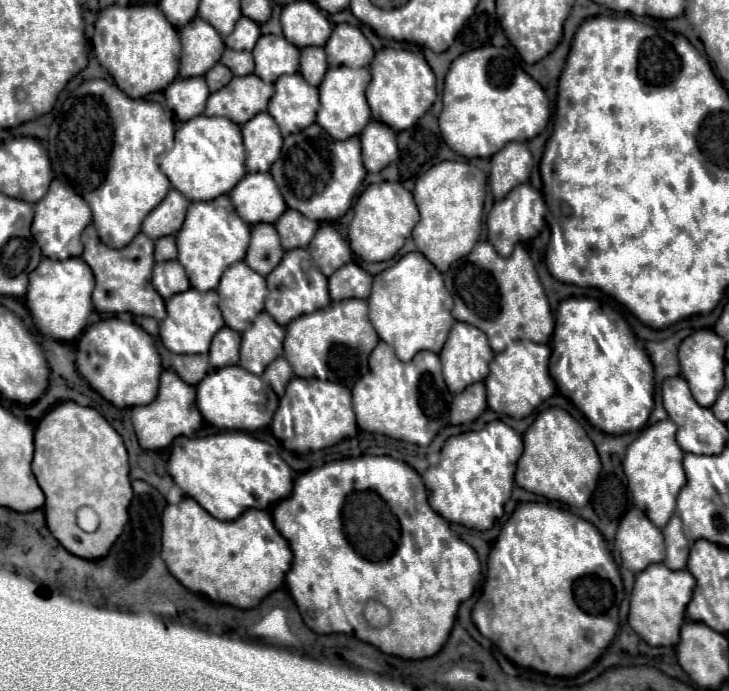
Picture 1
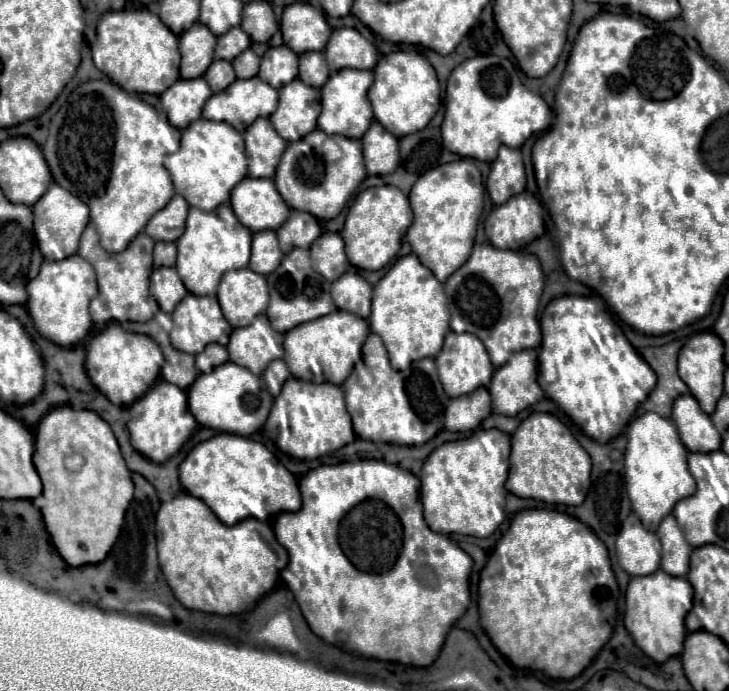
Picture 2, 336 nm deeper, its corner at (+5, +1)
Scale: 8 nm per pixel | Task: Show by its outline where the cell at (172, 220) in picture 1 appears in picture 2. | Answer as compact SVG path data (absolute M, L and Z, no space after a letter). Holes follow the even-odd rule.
M175 194L171 202L147 222L145 234L149 234L155 242L175 242L185 232L187 210L189 204L185 202L185 198Z

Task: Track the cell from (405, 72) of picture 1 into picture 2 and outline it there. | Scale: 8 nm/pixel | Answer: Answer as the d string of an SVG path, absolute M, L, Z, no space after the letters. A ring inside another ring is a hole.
M403 50L385 54L377 62L373 74L375 82L369 90L369 100L373 104L375 120L381 122L393 136L401 138L405 134L413 134L431 122L437 108L441 106L441 88L437 74L425 56Z

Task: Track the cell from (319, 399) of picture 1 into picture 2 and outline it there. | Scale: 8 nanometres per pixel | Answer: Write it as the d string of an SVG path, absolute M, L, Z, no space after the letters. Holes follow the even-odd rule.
M289 378L283 384L264 425L264 431L267 431L269 436L275 434L274 443L283 453L299 460L319 458L355 440L351 418L345 408L343 390L329 382L313 384L297 378Z

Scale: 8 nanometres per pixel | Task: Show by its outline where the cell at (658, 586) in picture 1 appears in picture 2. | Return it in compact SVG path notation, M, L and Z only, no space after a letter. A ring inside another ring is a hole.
M657 570L649 576L635 576L627 588L625 604L625 628L635 644L655 662L665 662L671 656L681 654L687 634L685 616L693 606L693 588L687 578L677 578Z

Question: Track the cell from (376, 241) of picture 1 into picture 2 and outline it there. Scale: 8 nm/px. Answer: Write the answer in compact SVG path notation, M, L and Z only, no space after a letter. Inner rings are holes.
M375 186L375 188L363 190L349 206L345 228L341 232L349 262L361 270L381 270L397 256L401 248L401 238L403 238L401 230L407 232L411 222L413 222L413 212L411 212L409 200L399 188Z

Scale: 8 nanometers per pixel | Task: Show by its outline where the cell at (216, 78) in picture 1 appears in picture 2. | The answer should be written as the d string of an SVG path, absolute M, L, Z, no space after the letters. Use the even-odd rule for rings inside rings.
M215 60L215 62L209 66L209 70L205 72L203 78L209 82L211 90L217 92L217 90L225 90L225 86L229 86L231 82L235 82L235 70L233 70L231 62Z

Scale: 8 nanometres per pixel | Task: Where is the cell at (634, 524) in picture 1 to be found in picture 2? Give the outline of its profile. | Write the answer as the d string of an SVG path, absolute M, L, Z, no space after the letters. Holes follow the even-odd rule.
M629 514L617 536L617 562L631 574L653 574L661 562L661 542L655 532L643 528L635 514Z

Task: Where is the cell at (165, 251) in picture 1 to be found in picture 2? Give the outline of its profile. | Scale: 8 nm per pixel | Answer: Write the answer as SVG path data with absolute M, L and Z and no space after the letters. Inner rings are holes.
M155 242L153 250L153 266L175 266L177 246L175 242Z

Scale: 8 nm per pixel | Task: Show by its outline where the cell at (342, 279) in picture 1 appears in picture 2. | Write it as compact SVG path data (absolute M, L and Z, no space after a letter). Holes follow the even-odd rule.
M347 272L341 278L337 278L337 282L331 284L331 296L337 308L365 320L369 318L371 286L359 274Z

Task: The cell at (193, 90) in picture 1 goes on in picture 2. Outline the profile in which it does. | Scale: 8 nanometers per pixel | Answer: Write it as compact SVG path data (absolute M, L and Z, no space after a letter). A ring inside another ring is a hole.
M195 78L195 80L177 80L169 90L161 94L161 106L169 118L169 122L185 130L189 122L195 122L201 118L203 104L213 92L209 90L209 84L205 78Z

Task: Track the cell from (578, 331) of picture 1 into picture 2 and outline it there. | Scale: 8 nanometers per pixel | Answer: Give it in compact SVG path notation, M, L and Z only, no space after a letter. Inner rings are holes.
M561 296L551 300L543 310L541 330L543 344L539 348L539 382L545 396L553 400L577 426L581 426L589 438L599 444L607 444L613 436L623 432L637 406L649 396L657 376L629 344L623 330L611 318L605 302L597 296Z

